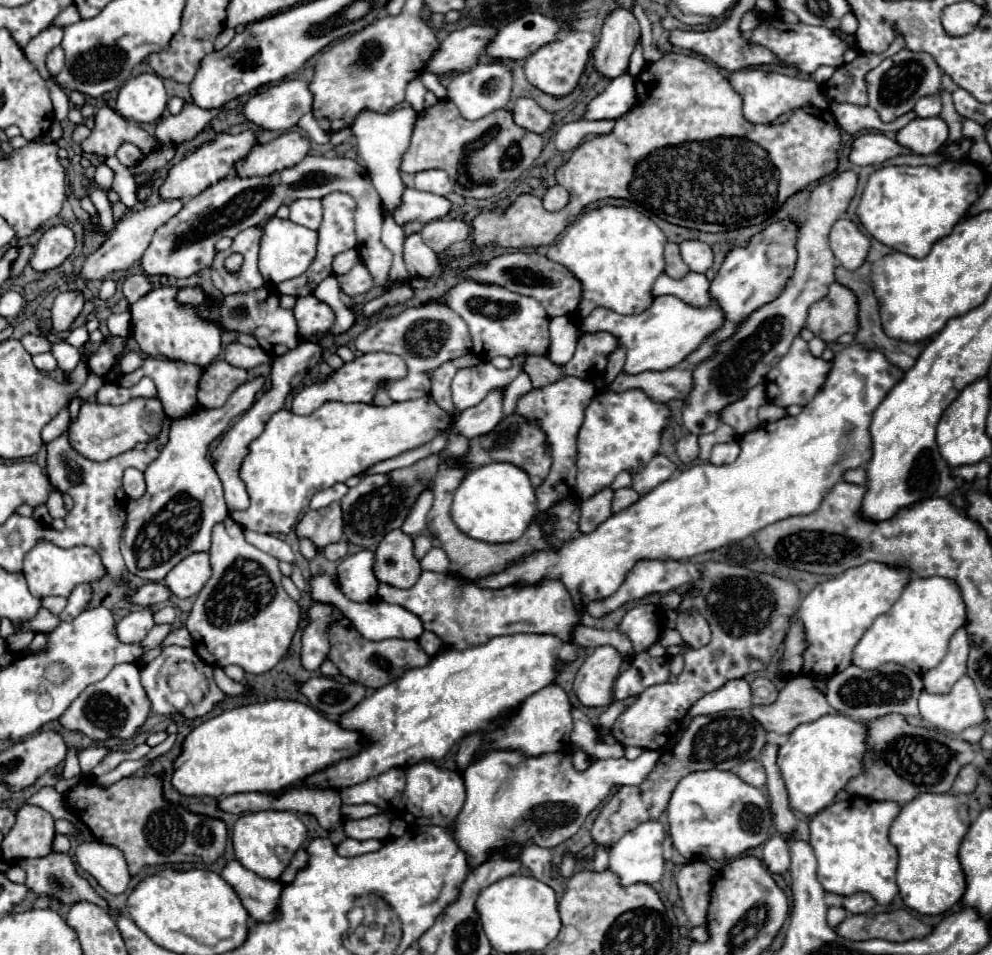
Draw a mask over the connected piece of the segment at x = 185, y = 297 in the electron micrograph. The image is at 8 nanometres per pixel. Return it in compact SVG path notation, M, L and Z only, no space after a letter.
M183 287L181 291L179 291L179 295L177 295L177 301L179 303L203 303L203 299L205 299L205 293L201 291L201 289L197 289L197 287Z

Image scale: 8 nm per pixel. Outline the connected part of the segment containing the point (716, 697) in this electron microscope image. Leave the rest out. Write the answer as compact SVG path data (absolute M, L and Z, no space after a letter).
M741 677L741 679L733 679L729 683L725 683L723 687L719 687L717 691L711 691L709 695L701 697L685 715L683 719L683 729L689 725L689 721L697 715L711 715L711 713L719 713L725 709L749 709L751 703L751 687L749 683Z

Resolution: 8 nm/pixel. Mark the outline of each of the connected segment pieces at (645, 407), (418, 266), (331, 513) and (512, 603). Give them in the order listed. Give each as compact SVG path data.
M599 391L585 409L585 419L577 437L578 497L589 499L589 495L595 495L597 491L601 491L601 487L609 487L621 471L641 471L641 467L645 467L645 463L649 463L649 459L659 451L659 435L667 425L667 417L669 417L667 405L653 403L643 391L623 391L623 393Z
M411 233L407 237L403 257L411 277L431 277L441 269L437 255L429 245L423 243L421 233Z
M331 503L325 509L309 511L295 527L297 537L313 539L317 549L343 539L343 513L339 503Z
M423 573L411 589L379 585L377 597L405 607L417 615L425 631L435 633L451 649L469 649L483 645L493 637L537 633L555 635L561 641L571 639L573 627L579 623L579 613L573 607L571 595L561 581L543 581L537 587L507 587L501 591L481 589L475 583L463 581L451 573Z

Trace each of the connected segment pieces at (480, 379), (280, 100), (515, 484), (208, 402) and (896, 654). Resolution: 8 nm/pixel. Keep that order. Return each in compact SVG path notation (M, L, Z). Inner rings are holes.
M515 357L510 369L495 369L489 361L481 361L475 367L461 369L453 377L451 393L459 411L475 407L495 387L507 387L525 369L525 357Z
M291 79L249 97L243 113L261 129L285 131L295 127L305 113L311 113L311 109L313 93L309 83Z
M489 463L465 475L455 491L451 517L455 525L469 537L487 543L517 541L531 525L537 513L537 495L529 475L513 463Z
M227 361L211 363L201 377L199 383L199 403L201 407L213 409L225 405L229 395L247 381L247 371L233 367Z
M915 577L907 583L897 603L867 629L853 649L853 663L873 669L881 663L899 663L915 673L925 673L941 663L953 633L967 623L967 607L959 585L947 577Z

